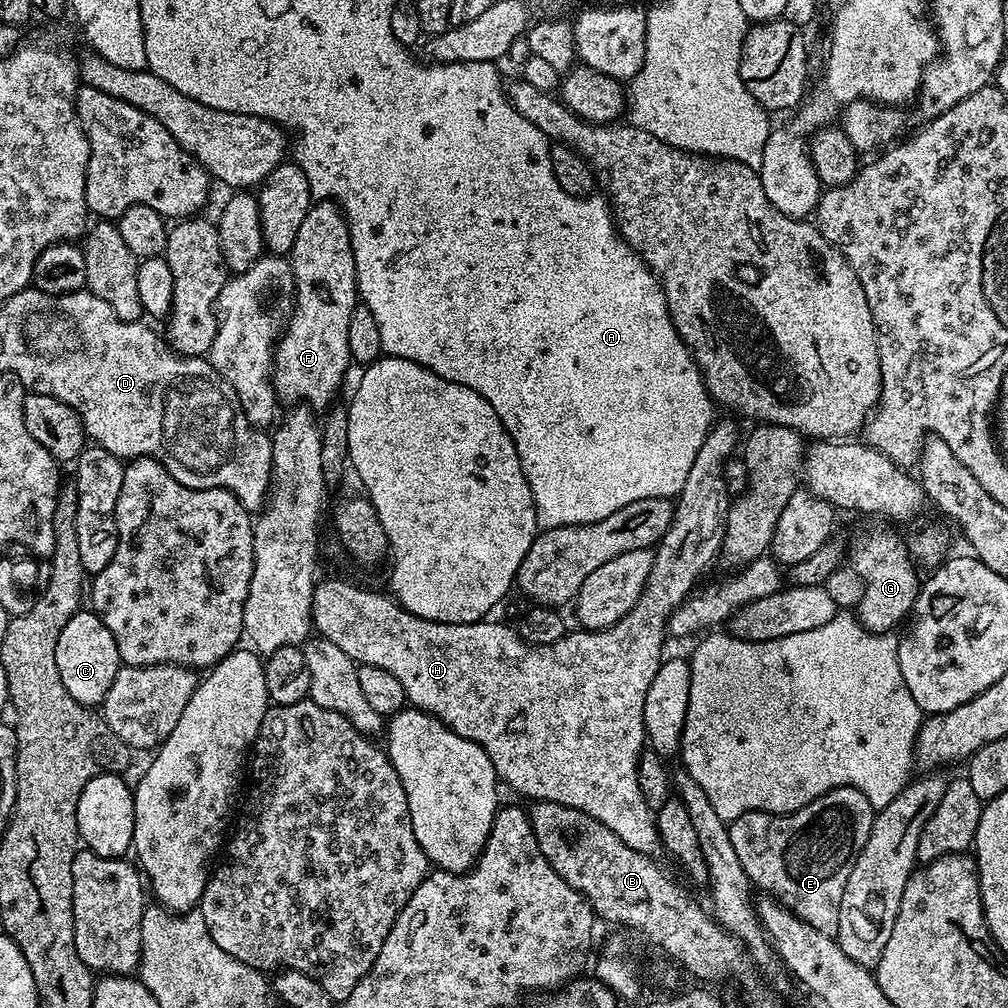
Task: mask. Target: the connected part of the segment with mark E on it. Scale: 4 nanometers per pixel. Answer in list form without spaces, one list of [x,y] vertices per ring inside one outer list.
[[[835,788],[814,802],[802,806],[797,812],[787,812],[785,816],[775,816],[772,812],[747,812],[728,824],[730,842],[746,870],[748,879],[761,893],[780,901],[802,922],[810,922],[814,930],[835,936],[838,930],[838,910],[842,906],[842,890],[846,890],[846,878],[854,870],[866,838],[870,838],[874,809],[872,803],[857,788]]]

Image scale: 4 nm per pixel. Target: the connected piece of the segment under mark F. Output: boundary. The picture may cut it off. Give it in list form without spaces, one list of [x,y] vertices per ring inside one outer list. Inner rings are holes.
[[[330,200],[313,203],[306,218],[302,218],[298,238],[294,238],[290,263],[296,294],[292,317],[288,319],[283,336],[274,345],[272,387],[275,395],[280,395],[284,400],[306,402],[307,407],[313,410],[324,410],[336,400],[336,391],[343,386],[344,375],[350,369],[352,355],[346,342],[346,333],[350,330],[350,314],[354,314],[358,303],[352,233],[348,230],[348,223],[344,221],[344,213],[340,211],[339,204]]]

